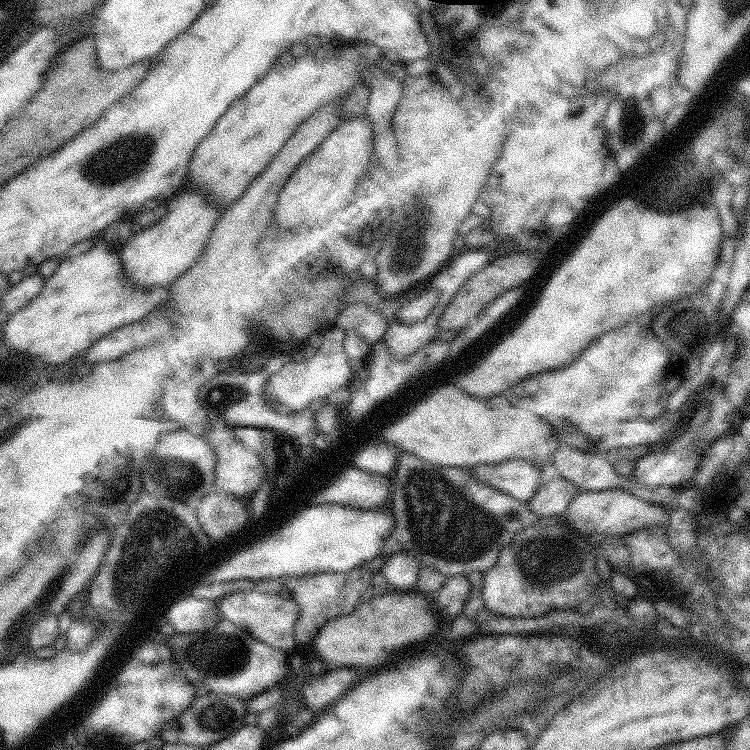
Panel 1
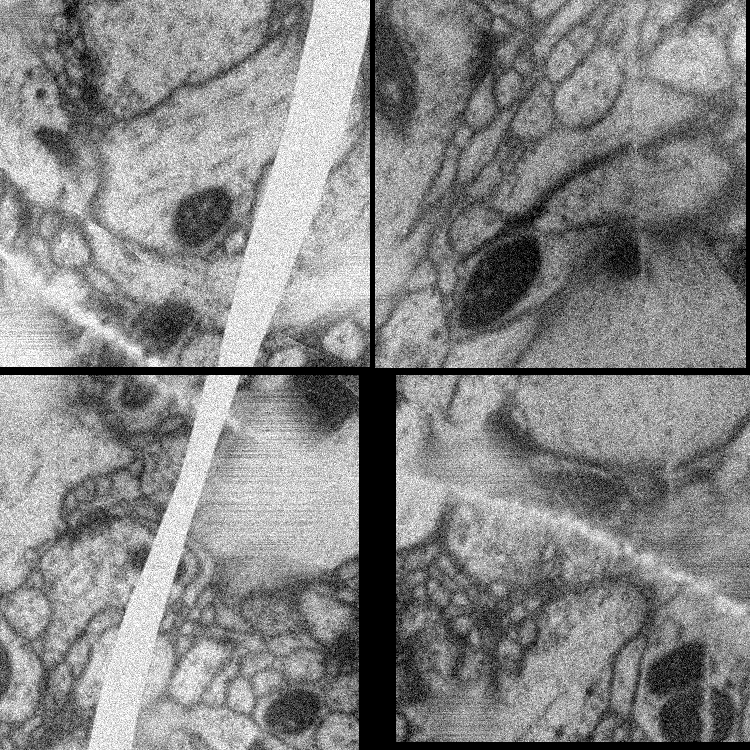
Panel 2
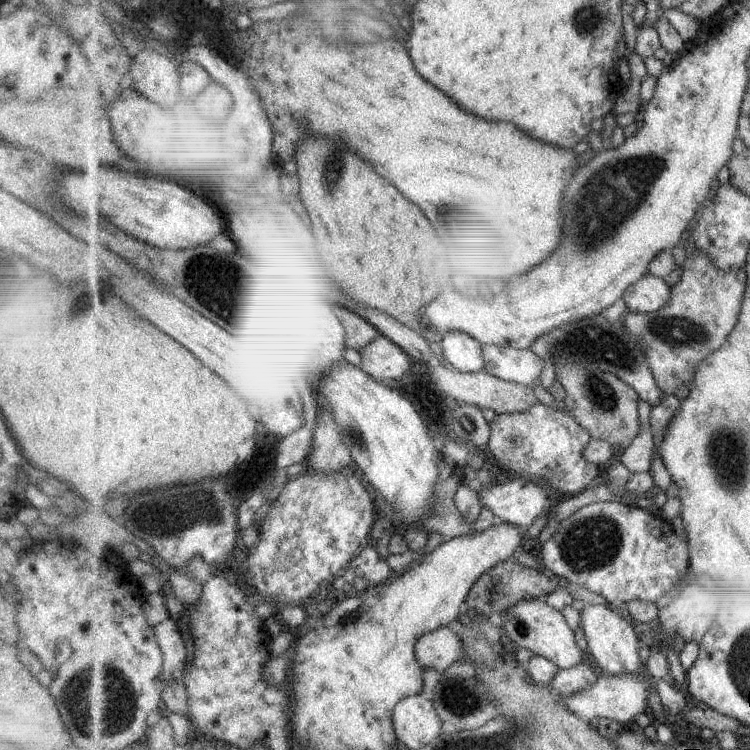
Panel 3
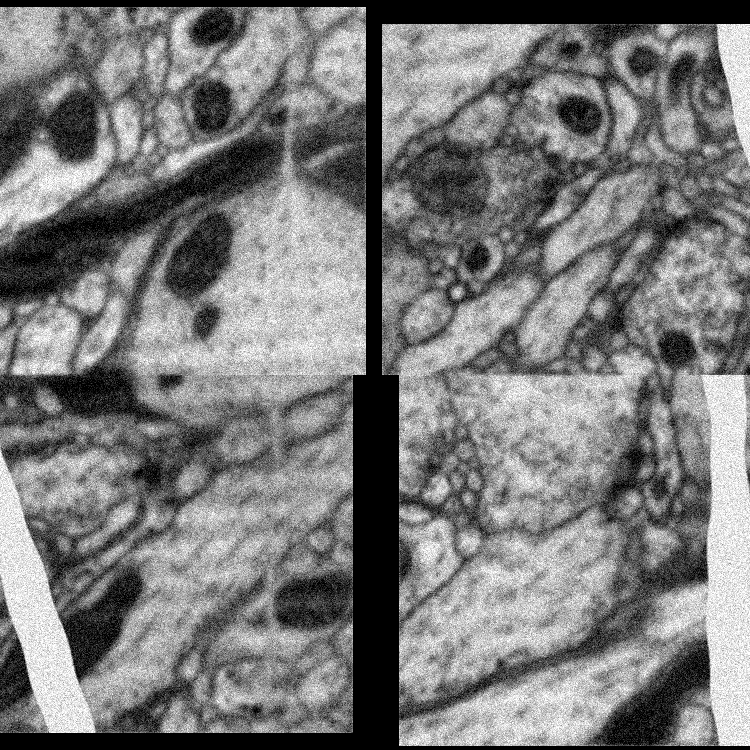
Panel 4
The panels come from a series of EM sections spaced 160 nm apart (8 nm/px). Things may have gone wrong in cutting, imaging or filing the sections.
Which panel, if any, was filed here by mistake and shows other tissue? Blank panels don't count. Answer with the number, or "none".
1

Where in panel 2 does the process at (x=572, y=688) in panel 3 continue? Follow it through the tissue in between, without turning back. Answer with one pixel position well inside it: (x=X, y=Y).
(x=216, y=695)

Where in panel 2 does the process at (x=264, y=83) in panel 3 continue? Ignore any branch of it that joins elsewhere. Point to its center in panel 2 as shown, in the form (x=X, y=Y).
(x=180, y=178)

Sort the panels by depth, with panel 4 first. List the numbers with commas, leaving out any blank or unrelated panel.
4, 2, 3

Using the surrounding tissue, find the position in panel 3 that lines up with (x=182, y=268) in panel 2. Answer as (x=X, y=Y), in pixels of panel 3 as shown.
(x=518, y=295)

